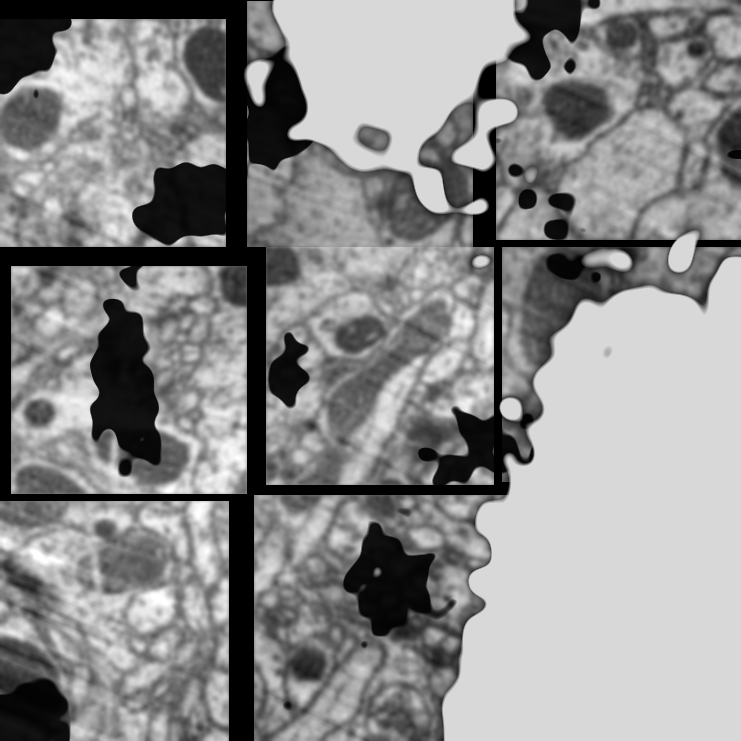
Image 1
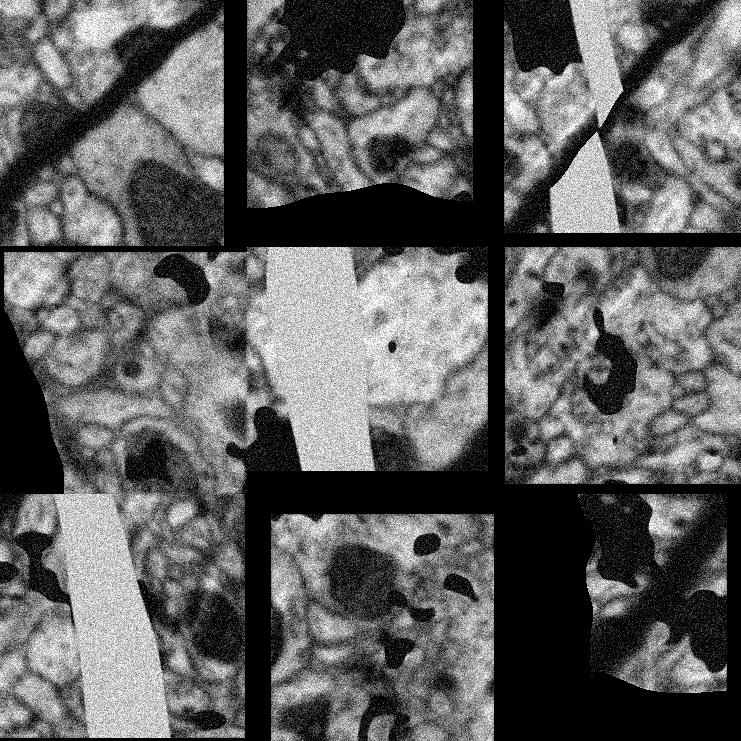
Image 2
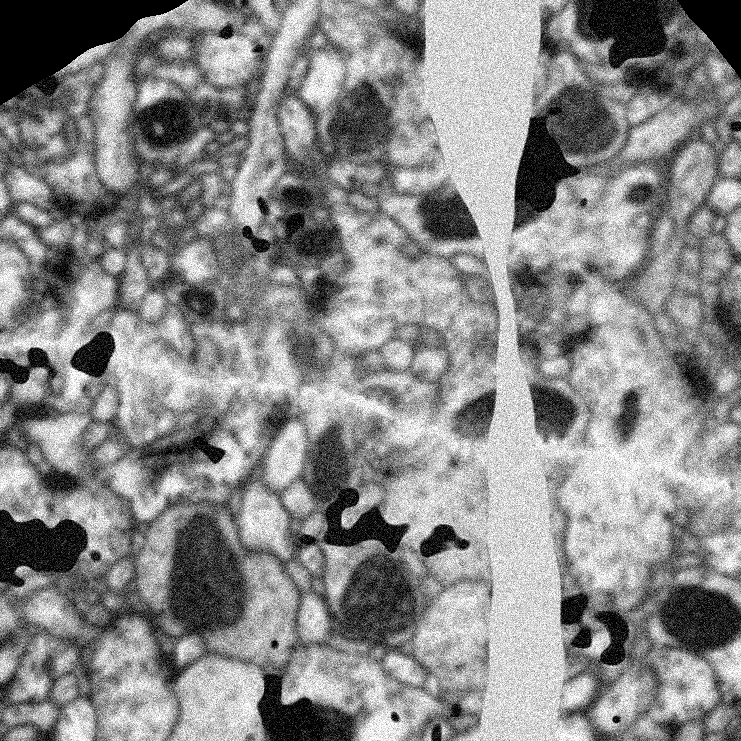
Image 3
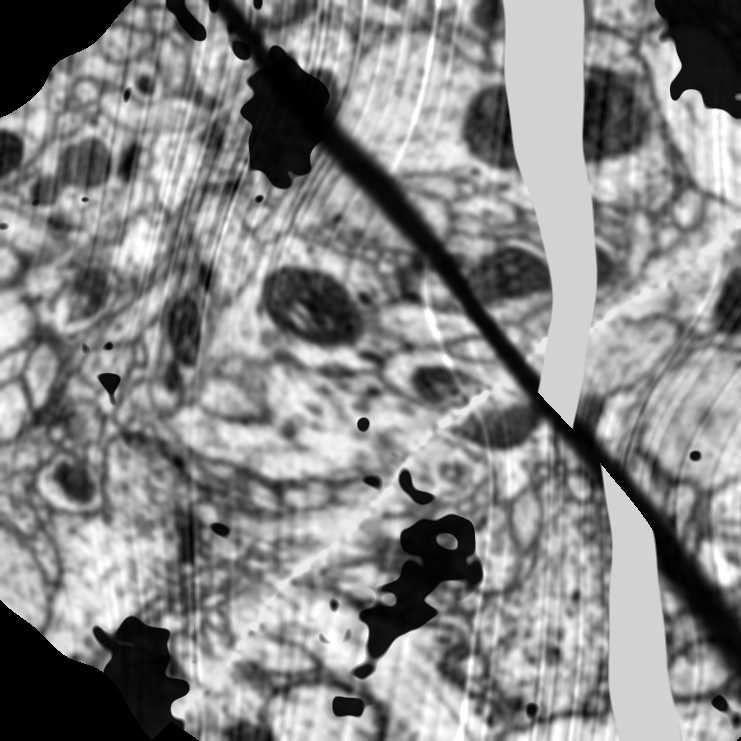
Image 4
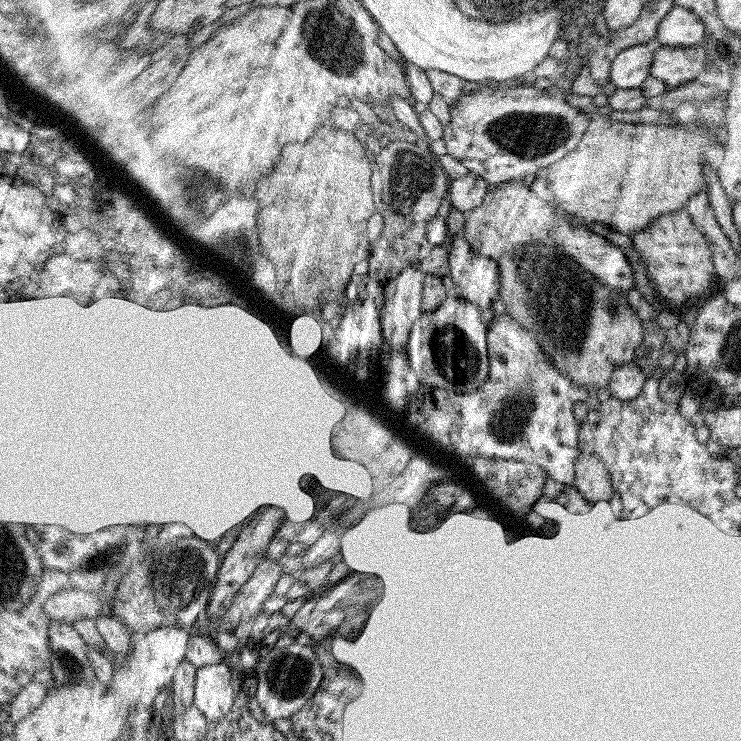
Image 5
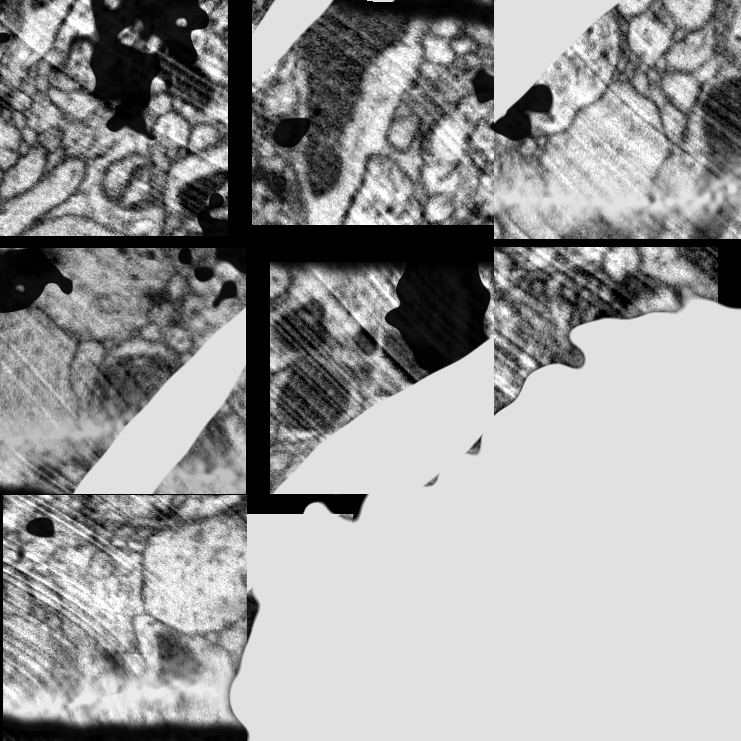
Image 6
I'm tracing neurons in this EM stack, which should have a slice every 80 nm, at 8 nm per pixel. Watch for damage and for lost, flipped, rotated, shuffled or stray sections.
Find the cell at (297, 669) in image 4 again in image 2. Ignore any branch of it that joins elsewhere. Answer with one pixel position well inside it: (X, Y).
(379, 141)

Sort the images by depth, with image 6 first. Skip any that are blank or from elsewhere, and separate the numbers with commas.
6, 1, 3, 2, 5, 4

